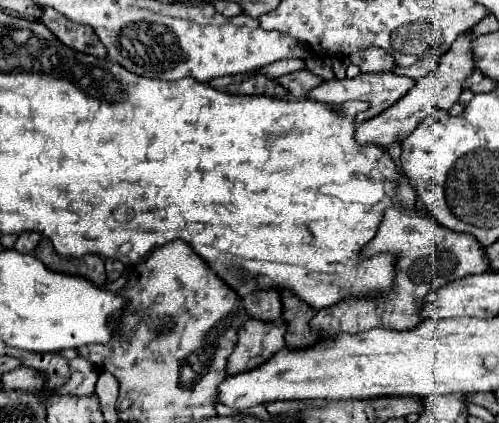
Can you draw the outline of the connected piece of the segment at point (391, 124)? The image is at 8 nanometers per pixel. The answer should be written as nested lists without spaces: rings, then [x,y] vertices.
[[[470,31],[462,33],[462,37],[458,37],[452,43],[452,49],[441,57],[440,65],[436,72],[430,72],[422,77],[422,79],[418,79],[416,85],[414,85],[414,89],[408,91],[408,97],[404,95],[398,103],[394,103],[390,109],[386,109],[378,117],[374,117],[374,119],[364,121],[362,125],[358,125],[358,129],[356,129],[356,141],[358,143],[374,143],[374,145],[388,147],[394,141],[404,141],[416,129],[416,125],[424,117],[432,115],[438,109],[450,109],[458,101],[458,97],[462,93],[462,83],[476,69],[474,61],[472,61],[472,41],[476,41],[476,37]]]

